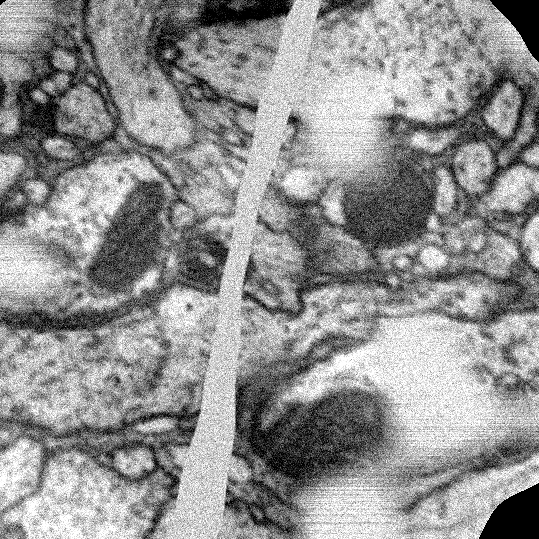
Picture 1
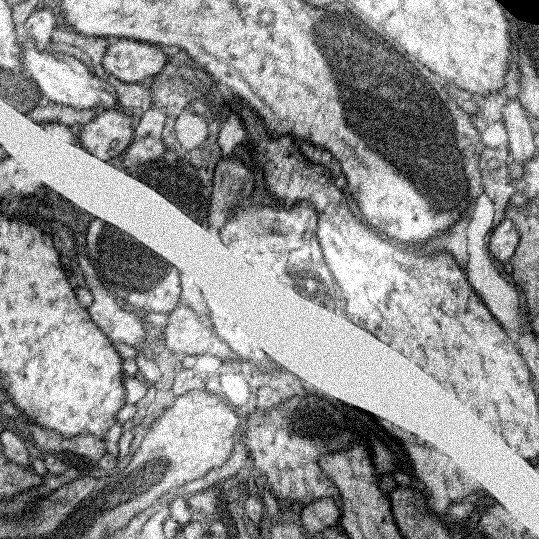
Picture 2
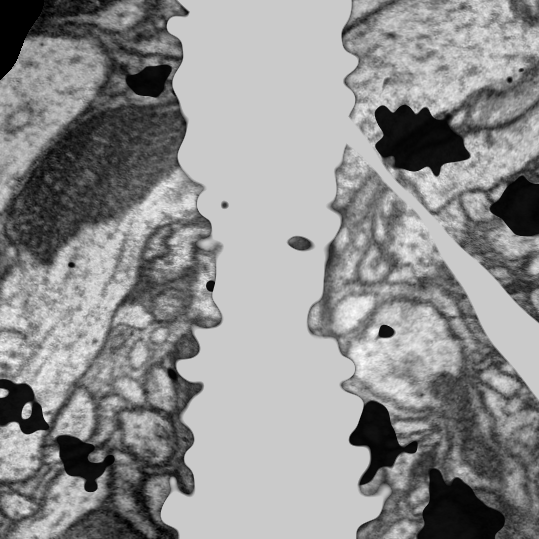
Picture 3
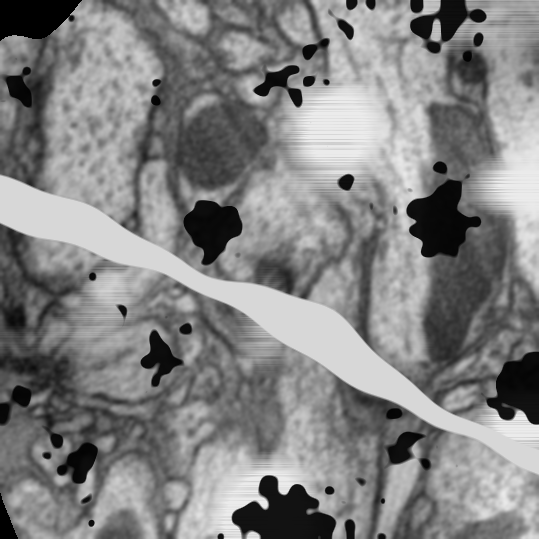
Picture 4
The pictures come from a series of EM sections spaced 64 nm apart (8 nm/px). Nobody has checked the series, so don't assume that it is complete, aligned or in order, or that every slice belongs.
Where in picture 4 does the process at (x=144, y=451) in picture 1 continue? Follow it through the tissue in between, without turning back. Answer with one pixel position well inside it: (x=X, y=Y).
(x=461, y=398)

